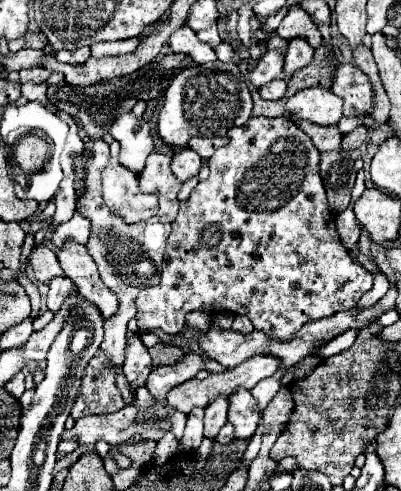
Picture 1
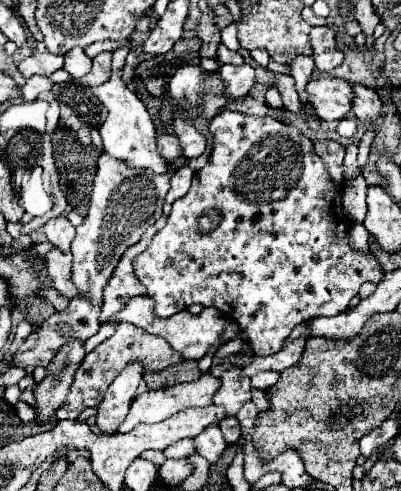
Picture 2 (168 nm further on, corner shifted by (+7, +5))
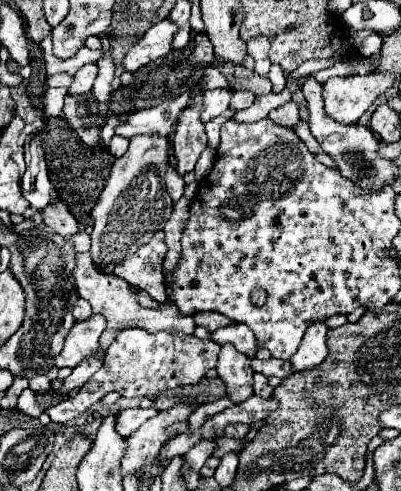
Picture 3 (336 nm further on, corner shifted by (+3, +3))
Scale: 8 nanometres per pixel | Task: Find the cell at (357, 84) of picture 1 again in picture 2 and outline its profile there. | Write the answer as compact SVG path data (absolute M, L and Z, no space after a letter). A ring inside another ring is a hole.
M361 83L353 85L353 103L351 111L355 117L363 123L375 123L377 117L381 115L381 99L375 89L365 87Z

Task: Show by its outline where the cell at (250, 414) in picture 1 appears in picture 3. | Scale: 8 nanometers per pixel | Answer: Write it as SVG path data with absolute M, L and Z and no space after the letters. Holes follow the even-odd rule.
M231 343L221 345L221 353L217 355L217 373L227 385L227 397L231 401L245 401L253 395L251 365Z

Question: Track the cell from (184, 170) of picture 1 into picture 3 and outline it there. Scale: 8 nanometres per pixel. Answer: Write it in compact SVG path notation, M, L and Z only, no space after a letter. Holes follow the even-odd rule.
M195 87L191 91L185 91L177 99L163 101L151 109L137 109L129 117L123 117L121 123L117 123L115 133L125 139L131 139L133 135L139 135L139 133L151 133L151 131L169 135L173 129L173 121L177 121L179 113L185 109L185 105L191 99L191 93L195 93L195 91L199 91L199 89Z

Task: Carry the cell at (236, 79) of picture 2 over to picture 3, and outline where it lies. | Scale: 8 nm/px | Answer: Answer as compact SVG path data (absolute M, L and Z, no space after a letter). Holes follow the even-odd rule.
M213 89L213 91L205 91L203 93L203 107L201 107L201 121L207 123L213 117L221 115L231 101L233 89Z

